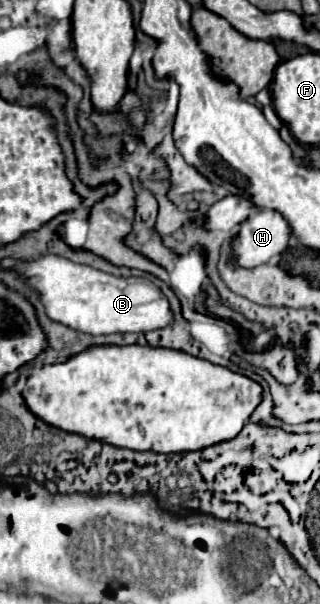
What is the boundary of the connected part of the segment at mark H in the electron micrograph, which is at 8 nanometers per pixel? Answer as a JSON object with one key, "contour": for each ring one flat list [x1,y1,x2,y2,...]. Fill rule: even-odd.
{"contour":[[259,209,251,213,239,227,235,241,235,261,241,267,257,267,283,255,293,239,291,225,275,209]]}

